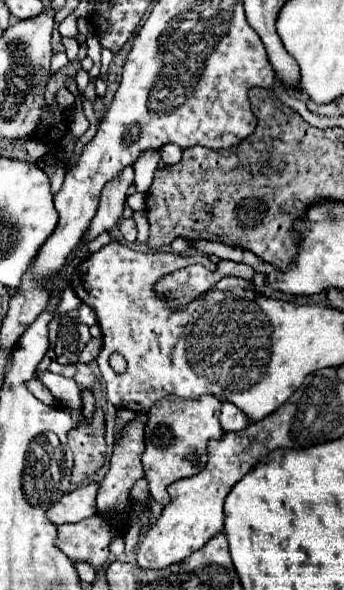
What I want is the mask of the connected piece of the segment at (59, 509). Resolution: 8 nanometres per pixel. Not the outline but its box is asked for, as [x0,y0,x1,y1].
[47,483,97,525]

